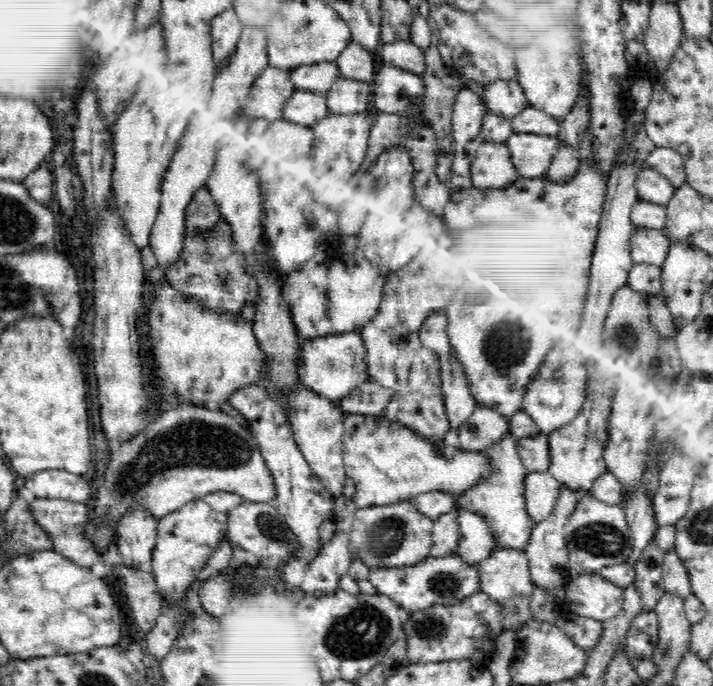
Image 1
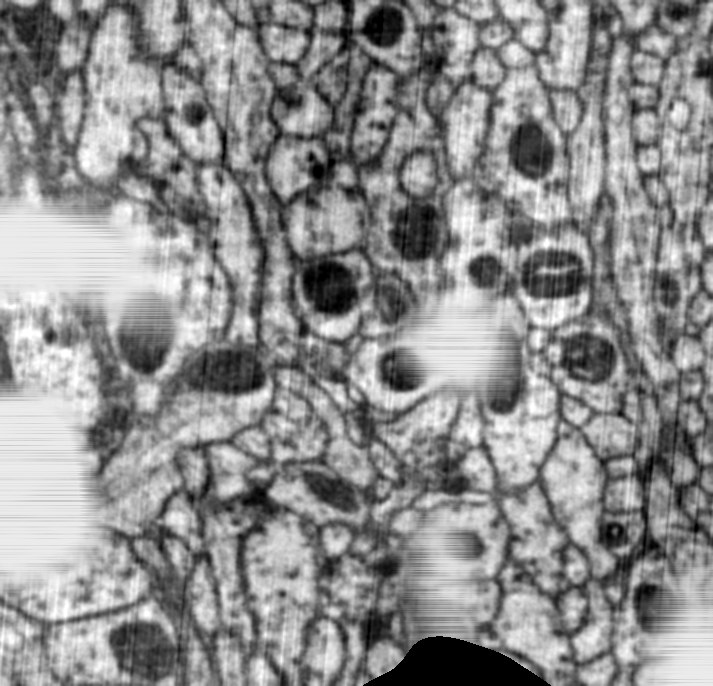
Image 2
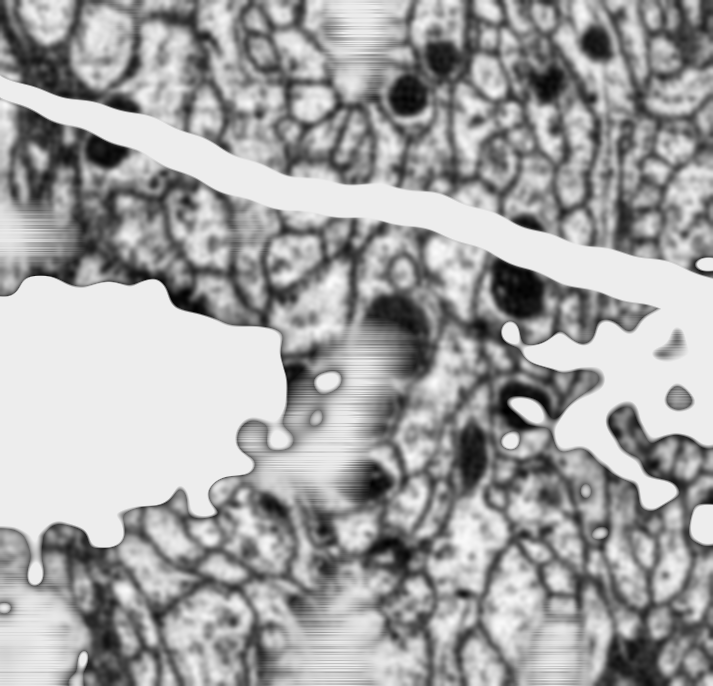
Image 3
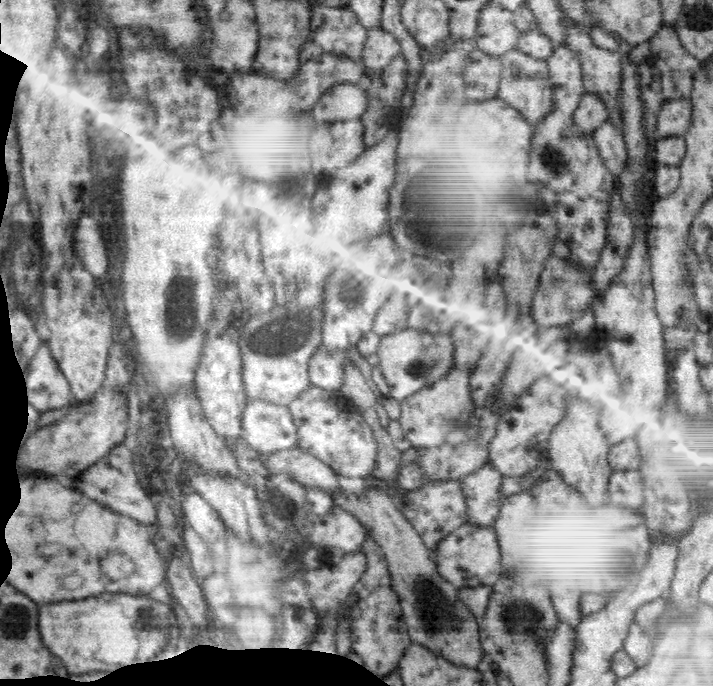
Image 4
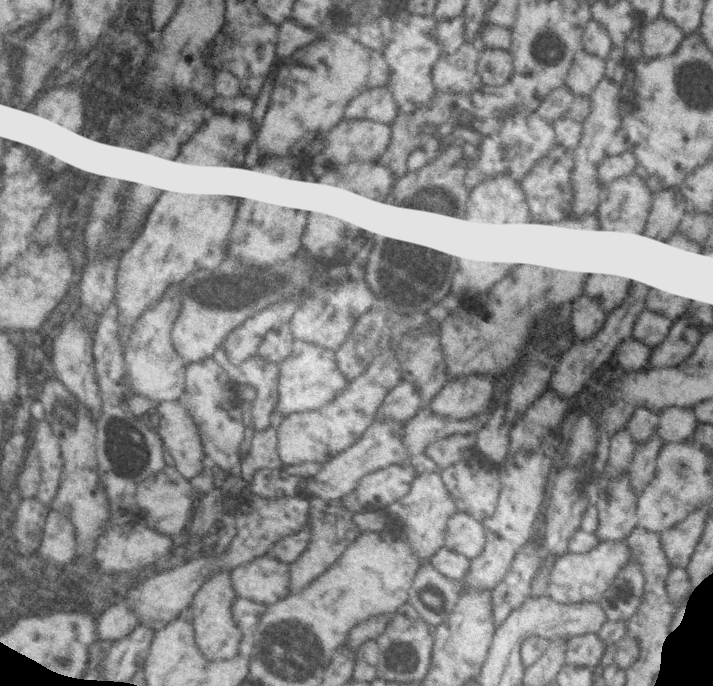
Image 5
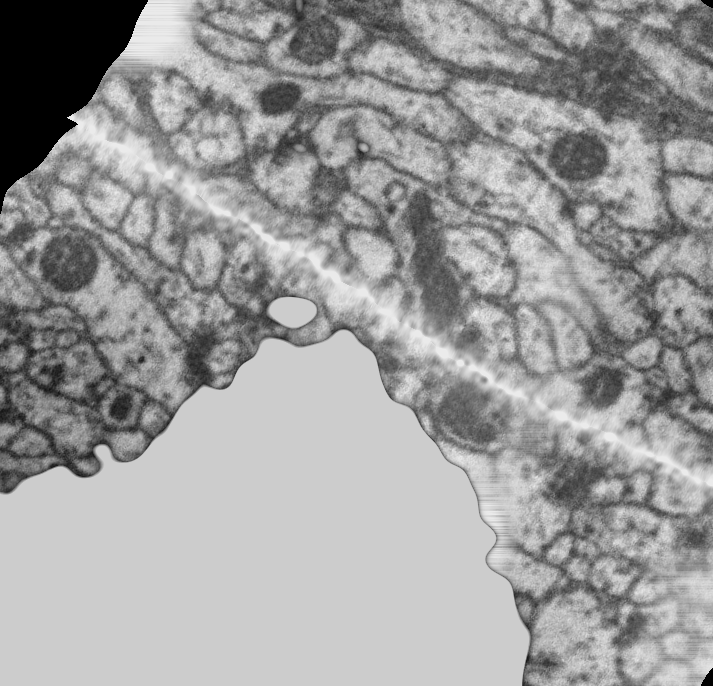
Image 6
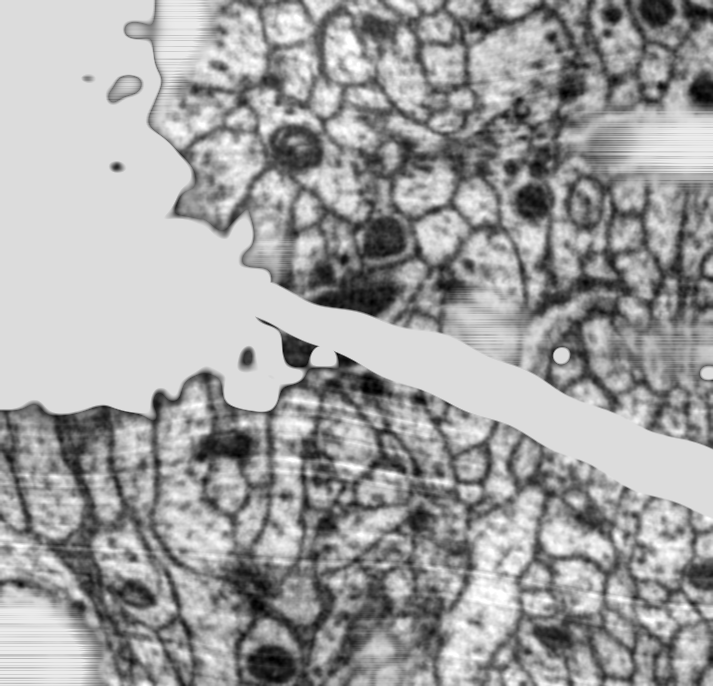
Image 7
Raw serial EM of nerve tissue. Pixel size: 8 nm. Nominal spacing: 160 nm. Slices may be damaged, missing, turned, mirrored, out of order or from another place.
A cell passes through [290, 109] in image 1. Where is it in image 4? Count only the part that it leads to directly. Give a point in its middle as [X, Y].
[337, 30]

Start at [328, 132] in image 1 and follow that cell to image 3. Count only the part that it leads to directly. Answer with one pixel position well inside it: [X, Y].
[357, 127]

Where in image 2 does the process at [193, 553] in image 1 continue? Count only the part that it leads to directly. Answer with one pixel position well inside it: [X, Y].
[192, 460]

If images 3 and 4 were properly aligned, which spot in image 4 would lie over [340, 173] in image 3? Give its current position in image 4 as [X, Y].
[364, 82]

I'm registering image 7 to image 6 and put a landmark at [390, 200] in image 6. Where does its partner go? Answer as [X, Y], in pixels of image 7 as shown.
[232, 444]

